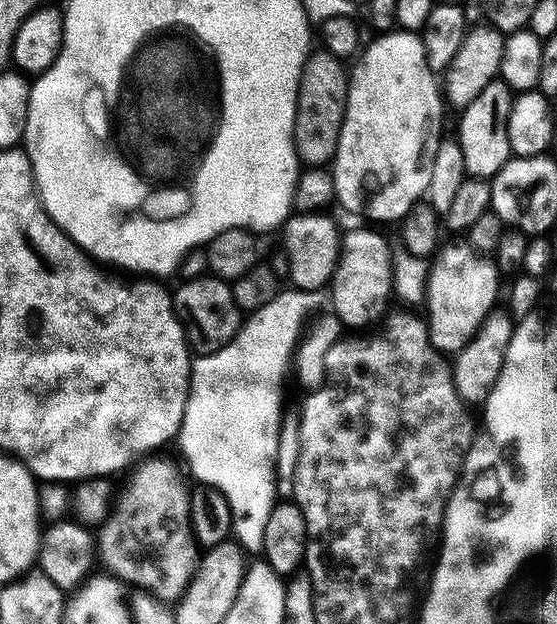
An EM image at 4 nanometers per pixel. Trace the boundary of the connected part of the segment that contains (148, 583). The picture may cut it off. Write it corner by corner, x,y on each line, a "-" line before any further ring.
159,456
144,457
126,475
127,483
120,490
118,487
113,505
97,530
97,558
100,563
103,561
102,569
120,582
132,587
135,585
135,588
150,594
159,602
171,604
186,592
201,559
201,547
191,531
191,490
187,486
184,471
179,471
167,458
155,457

